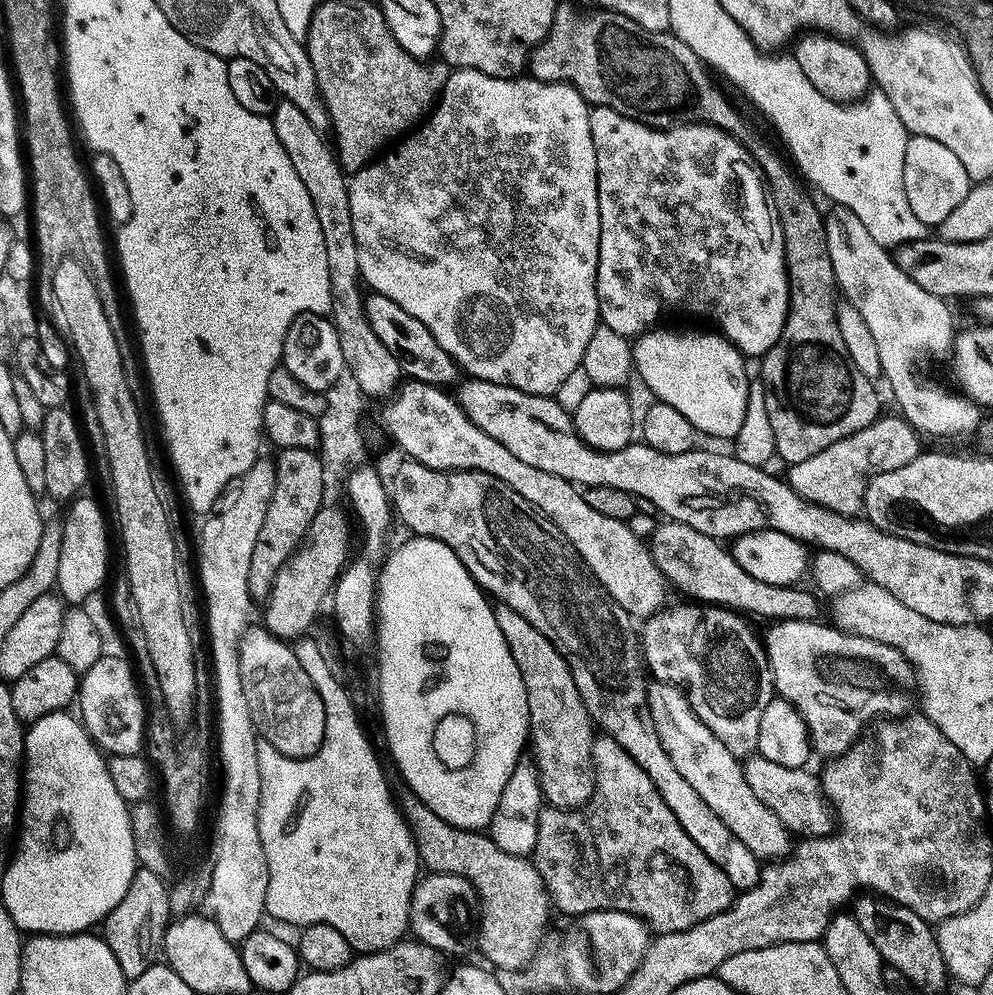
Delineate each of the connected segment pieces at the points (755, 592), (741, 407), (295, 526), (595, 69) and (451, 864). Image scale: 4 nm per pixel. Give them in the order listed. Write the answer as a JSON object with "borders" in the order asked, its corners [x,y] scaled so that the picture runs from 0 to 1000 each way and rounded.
{"borders":[[[[670,524],[669,528],[662,531],[657,543],[655,542],[655,550],[660,567],[667,573],[674,588],[680,592],[682,590],[702,606],[730,610],[745,617],[758,616],[781,625],[820,625],[827,620],[826,607],[820,598],[802,589],[777,590],[763,585],[744,569],[732,550],[713,538],[703,536],[698,530]]],[[[665,334],[649,335],[639,343],[636,351],[636,365],[639,377],[661,397],[660,401],[671,408],[679,408],[683,416],[688,416],[691,424],[701,430],[702,435],[718,438],[721,442],[740,443],[747,424],[751,422],[753,411],[753,370],[751,359],[728,337],[717,334]]],[[[296,450],[285,451],[281,457],[276,462],[276,498],[272,505],[272,513],[268,513],[268,525],[264,525],[264,537],[260,537],[260,549],[256,549],[256,561],[252,561],[252,597],[258,605],[269,605],[273,601],[284,571],[301,553],[317,519],[328,507],[327,470],[323,459],[318,454]]],[[[568,3],[561,7],[560,21],[554,34],[536,51],[536,56],[532,60],[532,72],[535,79],[545,80],[551,84],[566,84],[574,81],[582,90],[582,94],[586,94],[588,102],[596,109],[613,109],[630,119],[642,122],[644,125],[649,125],[652,129],[671,130],[686,125],[714,125],[729,133],[734,133],[739,140],[752,149],[771,182],[774,194],[780,189],[796,189],[796,193],[790,191],[790,195],[783,193],[783,197],[796,199],[798,195],[798,205],[796,201],[784,201],[779,207],[792,207],[796,211],[796,207],[800,209],[804,205],[802,211],[798,213],[796,231],[788,231],[788,233],[796,233],[796,243],[790,243],[790,249],[794,264],[794,293],[798,296],[798,309],[790,329],[789,341],[784,342],[767,360],[767,366],[769,366],[767,389],[773,395],[771,412],[775,412],[775,428],[779,432],[781,458],[790,461],[794,468],[801,468],[813,462],[819,462],[821,458],[828,456],[828,452],[840,448],[840,444],[848,444],[848,440],[856,440],[872,432],[888,418],[886,402],[882,399],[883,387],[859,370],[856,352],[852,352],[852,344],[848,341],[848,332],[844,328],[842,315],[844,288],[840,267],[837,266],[836,253],[833,251],[831,218],[828,215],[820,215],[823,206],[814,201],[813,195],[810,194],[811,186],[804,183],[799,170],[789,156],[785,158],[771,142],[764,141],[757,134],[756,127],[745,118],[741,110],[737,109],[736,103],[717,81],[715,76],[717,74],[709,61],[703,58],[703,54],[699,54],[699,50],[695,50],[695,46],[691,46],[691,42],[678,36],[676,31],[647,30],[642,22],[621,12],[595,11],[579,12],[574,5]]],[[[408,795],[402,801],[407,825],[415,833],[419,853],[423,855],[424,869],[441,880],[460,880],[477,890],[481,906],[481,957],[484,957],[496,974],[505,973],[512,979],[524,979],[540,961],[552,928],[558,922],[558,910],[552,891],[535,863],[510,858],[502,854],[494,839],[486,835],[470,836],[453,830],[429,810],[417,797]]]]}

